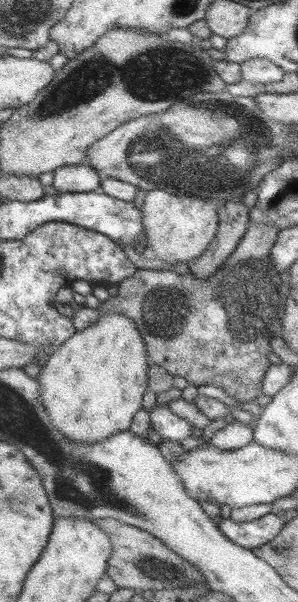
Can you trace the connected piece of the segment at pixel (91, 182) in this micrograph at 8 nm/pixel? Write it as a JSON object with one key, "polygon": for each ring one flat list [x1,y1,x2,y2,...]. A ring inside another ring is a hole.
{"polygon":[[85,163,71,166,61,166,53,172,53,189,55,191,67,193,83,193,99,191,101,185,101,175,95,173]]}

